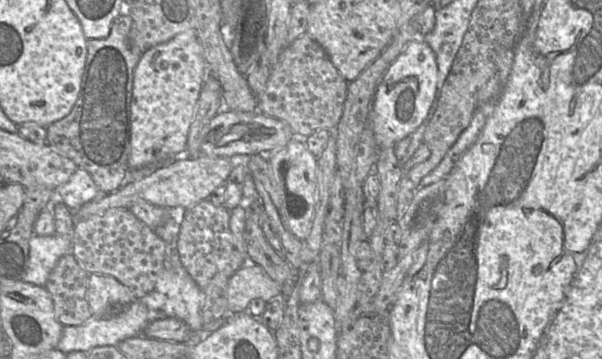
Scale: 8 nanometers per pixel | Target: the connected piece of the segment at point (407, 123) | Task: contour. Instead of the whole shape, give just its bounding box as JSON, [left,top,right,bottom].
[369,37,438,149]

